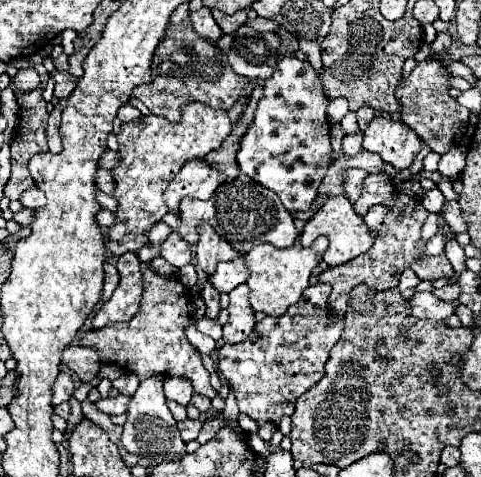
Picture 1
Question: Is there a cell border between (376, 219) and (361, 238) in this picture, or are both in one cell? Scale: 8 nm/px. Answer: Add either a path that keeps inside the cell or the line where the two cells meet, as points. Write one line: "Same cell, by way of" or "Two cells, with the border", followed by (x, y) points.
Two cells, with the border (329, 267), (347, 264), (350, 260), (354, 260), (354, 258), (368, 252), (372, 247), (375, 238), (366, 222), (364, 222), (364, 217)

